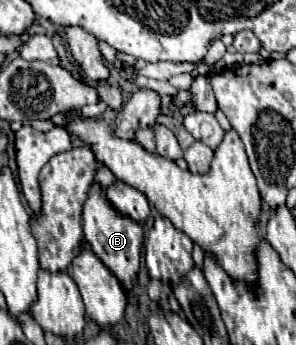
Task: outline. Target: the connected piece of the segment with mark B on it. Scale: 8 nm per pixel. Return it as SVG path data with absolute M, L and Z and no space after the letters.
M95 183L89 191L89 197L83 207L83 235L91 245L91 251L103 261L103 265L121 281L125 291L133 289L141 265L141 247L143 247L143 227L129 217L123 217L115 211L115 207L103 197L99 183Z

